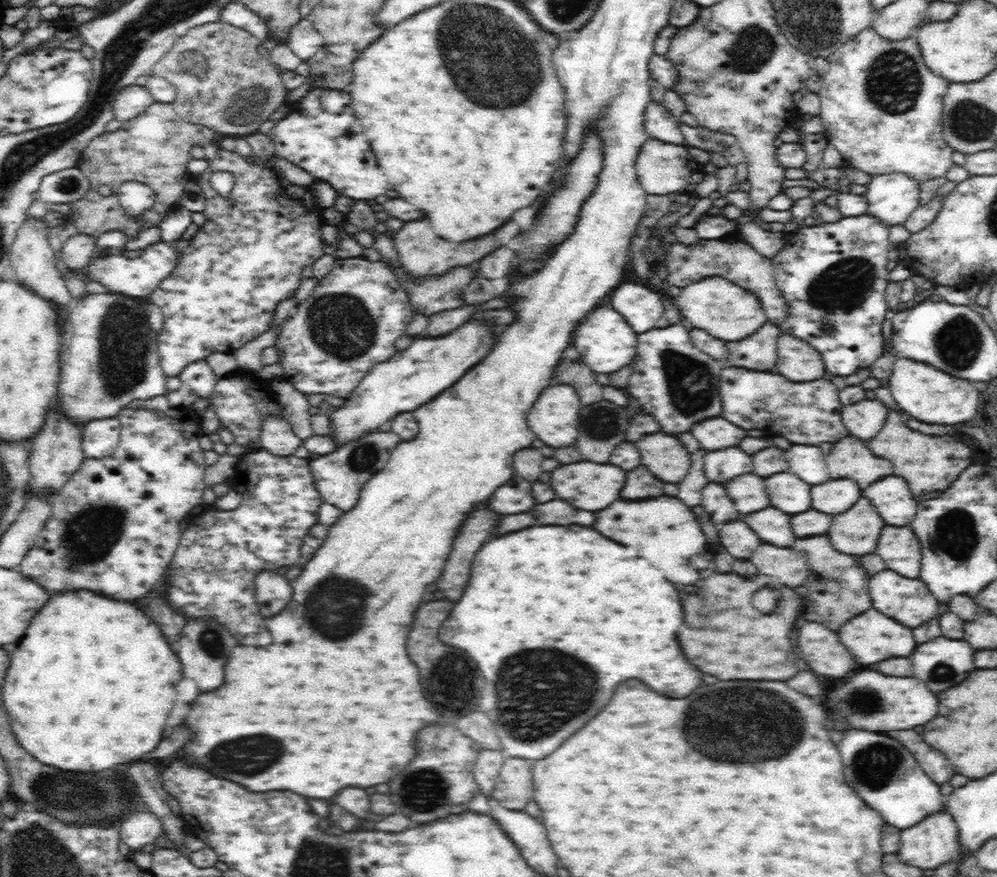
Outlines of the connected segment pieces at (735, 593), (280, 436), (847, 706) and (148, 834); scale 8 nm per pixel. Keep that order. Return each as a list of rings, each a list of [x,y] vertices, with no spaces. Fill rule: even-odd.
[[[734,572],[714,574],[696,586],[700,602],[694,602],[694,594],[686,594],[686,614],[678,640],[690,664],[700,672],[720,680],[788,680],[802,670],[792,646],[792,632],[800,616],[800,598],[792,588],[782,586],[774,576],[744,578]],[[766,584],[782,590],[782,598],[772,612],[762,614],[752,606],[752,596]]]
[[[266,414],[261,422],[260,448],[276,456],[292,456],[296,448],[302,445],[302,439],[294,434],[291,424],[280,414]]]
[[[864,670],[854,676],[847,676],[846,682],[828,694],[836,704],[840,718],[844,718],[842,728],[886,733],[888,731],[910,731],[914,726],[926,724],[938,714],[938,698],[916,678],[896,678],[884,676],[880,672]]]
[[[153,811],[136,812],[119,824],[122,845],[126,849],[140,849],[153,843],[163,830],[158,815]]]

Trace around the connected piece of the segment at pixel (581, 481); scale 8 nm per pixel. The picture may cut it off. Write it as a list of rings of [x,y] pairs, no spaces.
[[[576,462],[576,464],[566,464],[566,466],[556,468],[552,472],[550,486],[558,494],[558,498],[568,500],[574,508],[594,512],[594,510],[608,508],[614,500],[618,500],[624,482],[626,482],[626,472],[618,466],[594,464],[594,462]]]

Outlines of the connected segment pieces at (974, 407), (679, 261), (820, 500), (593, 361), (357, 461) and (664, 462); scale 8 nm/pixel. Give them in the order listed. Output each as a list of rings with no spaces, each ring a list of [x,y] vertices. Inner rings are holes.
[[[899,357],[889,376],[889,388],[898,407],[910,418],[928,424],[953,425],[972,421],[978,412],[980,392],[969,380],[958,378],[926,363]]]
[[[702,239],[700,246],[684,246],[683,243],[674,244],[666,256],[666,268],[670,272],[670,285],[685,286],[696,283],[708,276],[724,276],[726,280],[750,292],[754,292],[772,324],[782,324],[788,318],[788,303],[776,284],[772,261],[756,252],[747,242],[720,242],[718,239]]]
[[[852,480],[828,482],[812,488],[812,508],[824,514],[846,512],[860,496],[860,490]]]
[[[602,306],[602,308],[596,308],[596,312],[592,312],[592,316],[586,324],[584,322],[580,324],[580,328],[576,330],[576,336],[572,337],[572,342],[582,356],[582,362],[590,370],[594,370],[598,374],[609,375],[632,362],[632,358],[636,356],[637,335],[632,332],[632,327],[628,328],[628,324],[624,324],[624,317],[620,316],[616,310]],[[584,352],[596,354],[596,356],[584,356]],[[612,352],[614,352],[614,356],[612,356]]]
[[[384,429],[351,440],[350,443],[343,444],[330,454],[312,457],[309,467],[315,480],[315,487],[322,495],[323,502],[336,506],[342,510],[342,513],[352,510],[356,506],[364,483],[387,465],[391,452],[402,441],[396,433]]]
[[[656,432],[642,436],[636,446],[642,454],[642,464],[664,482],[680,482],[690,468],[690,454],[682,442],[670,434]],[[684,468],[684,470],[682,470]]]

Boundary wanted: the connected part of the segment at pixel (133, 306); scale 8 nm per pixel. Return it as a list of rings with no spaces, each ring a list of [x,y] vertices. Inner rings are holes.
[[[88,294],[78,304],[73,303],[63,328],[63,339],[59,354],[60,382],[54,400],[59,408],[75,424],[114,417],[120,408],[125,408],[132,400],[148,400],[154,396],[166,395],[166,376],[160,364],[157,341],[150,335],[149,322],[146,322],[146,310],[134,296],[114,294]]]

